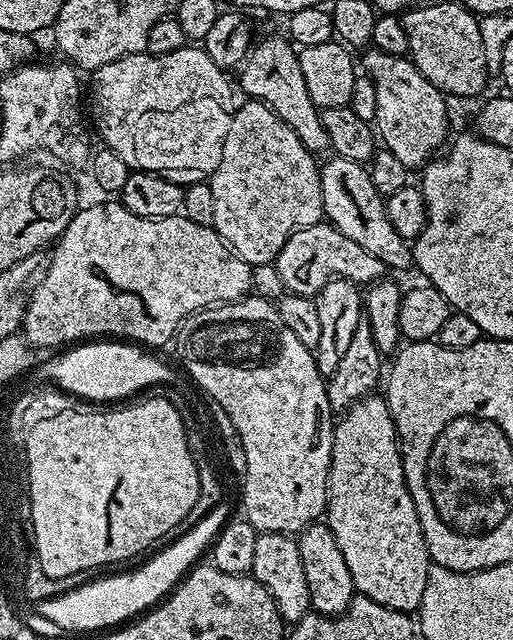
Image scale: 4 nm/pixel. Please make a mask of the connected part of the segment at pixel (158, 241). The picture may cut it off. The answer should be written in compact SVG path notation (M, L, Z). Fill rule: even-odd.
M100 199L104 201L100 201L97 205L88 205L85 207L77 208L76 214L70 219L70 223L66 228L64 228L64 233L59 237L59 239L51 246L50 252L52 252L52 258L48 261L48 266L44 269L44 274L40 277L40 282L37 283L36 286L33 284L31 286L30 292L26 297L26 304L24 307L24 320L22 322L22 336L25 341L28 342L29 345L35 347L37 350L40 349L56 349L59 350L61 347L71 346L73 343L83 342L85 339L100 339L107 335L112 339L127 339L132 343L139 343L144 347L152 347L148 345L164 345L173 340L176 334L180 332L180 325L185 321L191 313L196 312L198 309L211 309L213 305L222 305L230 301L239 301L242 297L249 296L251 287L252 287L252 266L246 264L240 256L238 256L234 250L228 246L227 243L220 236L216 234L216 230L212 228L211 225L203 225L202 223L194 223L189 217L185 217L183 215L177 215L174 217L143 217L142 215L134 215L125 205L120 204L119 200L116 199Z

